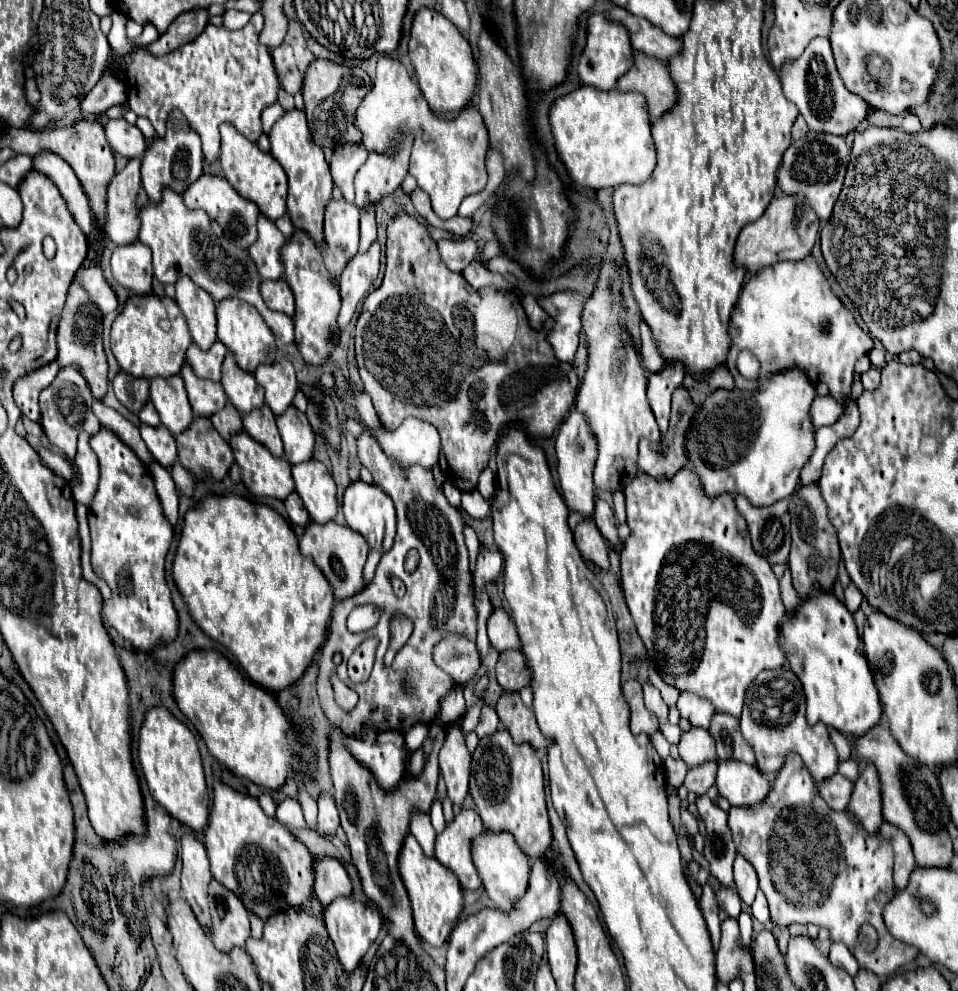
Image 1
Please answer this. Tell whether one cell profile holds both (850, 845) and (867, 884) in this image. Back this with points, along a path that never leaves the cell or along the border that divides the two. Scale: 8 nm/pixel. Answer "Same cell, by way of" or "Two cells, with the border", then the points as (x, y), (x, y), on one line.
Same cell, by way of (867, 879)

